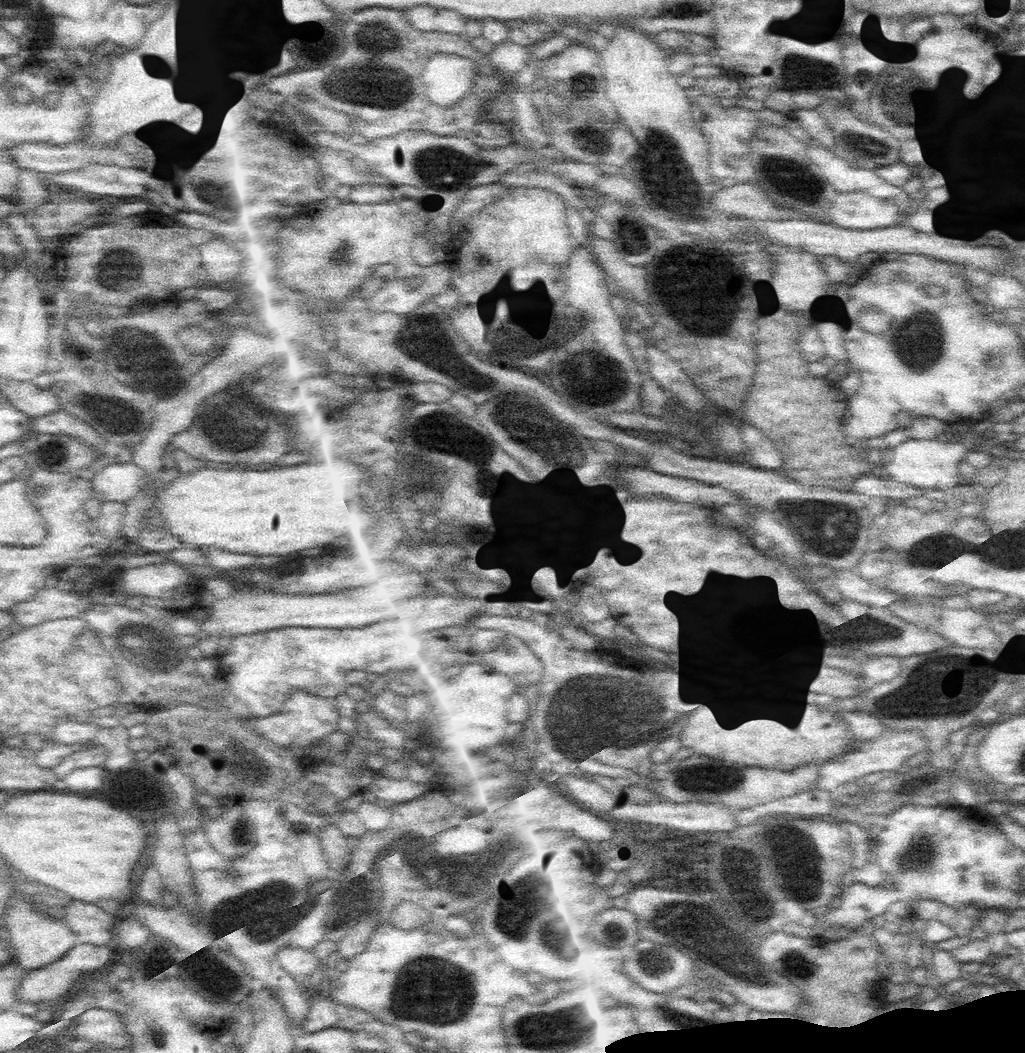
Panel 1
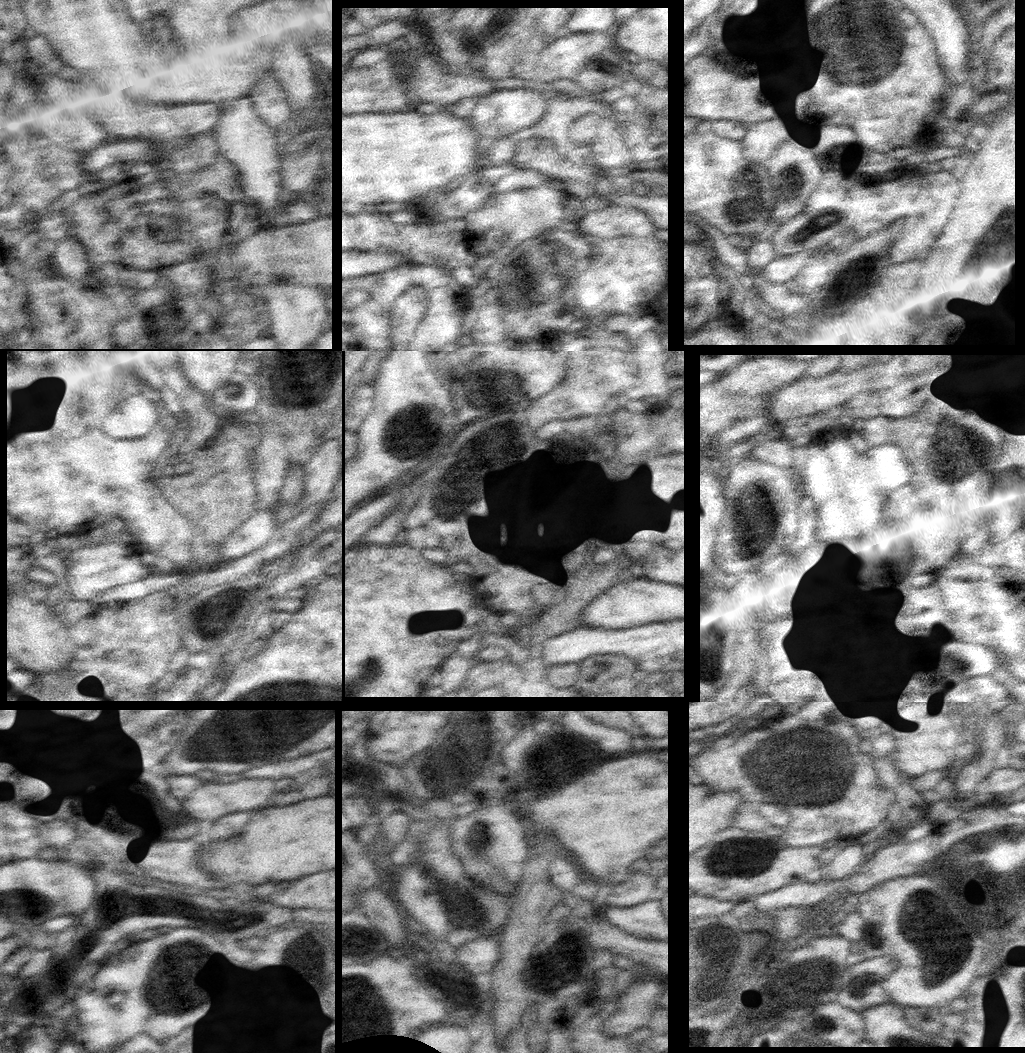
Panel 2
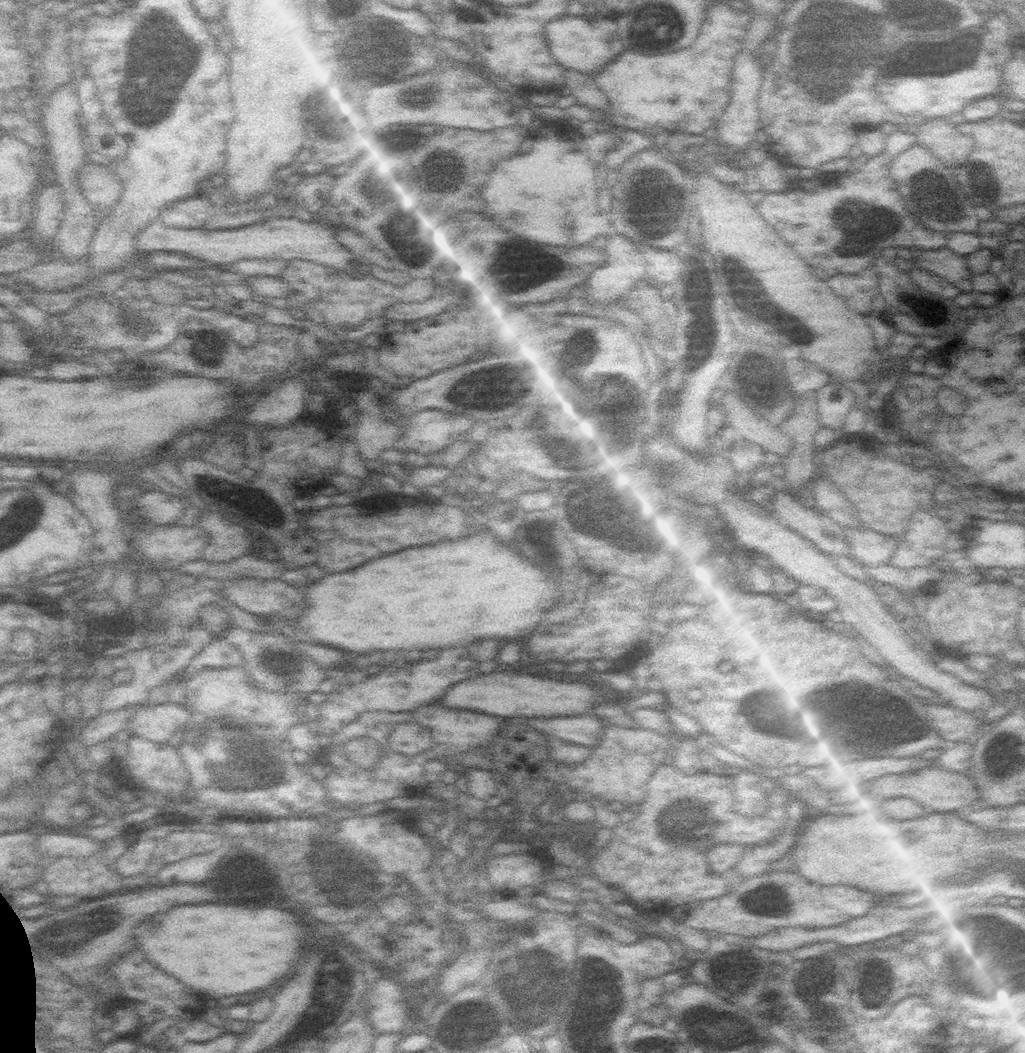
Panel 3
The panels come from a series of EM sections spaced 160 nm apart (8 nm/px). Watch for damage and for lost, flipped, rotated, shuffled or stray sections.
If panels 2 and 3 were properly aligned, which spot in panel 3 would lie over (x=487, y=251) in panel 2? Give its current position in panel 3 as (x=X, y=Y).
(x=277, y=718)

